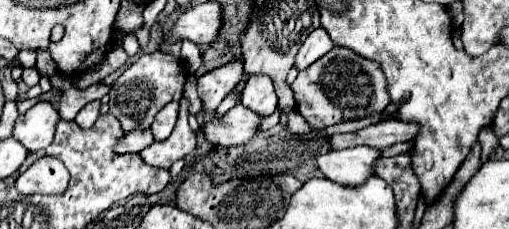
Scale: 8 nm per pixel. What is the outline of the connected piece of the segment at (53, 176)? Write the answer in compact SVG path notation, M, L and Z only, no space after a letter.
M54 157L38 159L16 181L16 189L22 195L32 195L32 193L54 195L54 193L64 193L66 187L68 187L66 167L62 165L62 161Z

